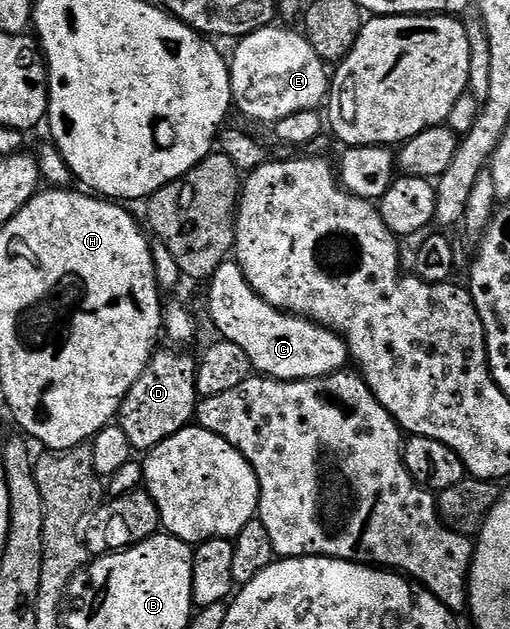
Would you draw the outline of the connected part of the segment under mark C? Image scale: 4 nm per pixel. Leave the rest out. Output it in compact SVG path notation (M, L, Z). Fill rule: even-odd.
M235 260L224 262L214 272L214 276L207 283L208 286L208 314L216 325L216 330L225 342L238 344L246 356L250 356L250 364L257 375L266 378L277 378L283 382L294 380L308 380L336 374L339 370L349 365L350 355L344 338L328 326L322 326L319 322L312 322L308 318L302 318L298 314L289 314L286 310L274 308L266 300L254 292L242 272L242 268Z

